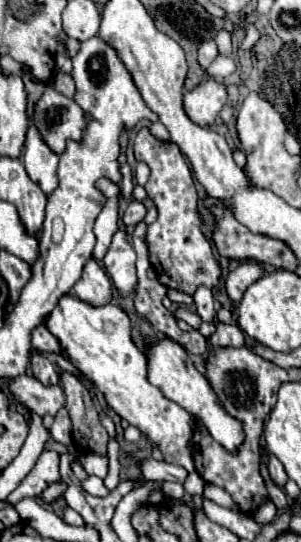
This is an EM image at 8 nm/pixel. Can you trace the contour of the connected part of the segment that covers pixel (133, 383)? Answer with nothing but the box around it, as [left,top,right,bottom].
[44,293,194,473]

